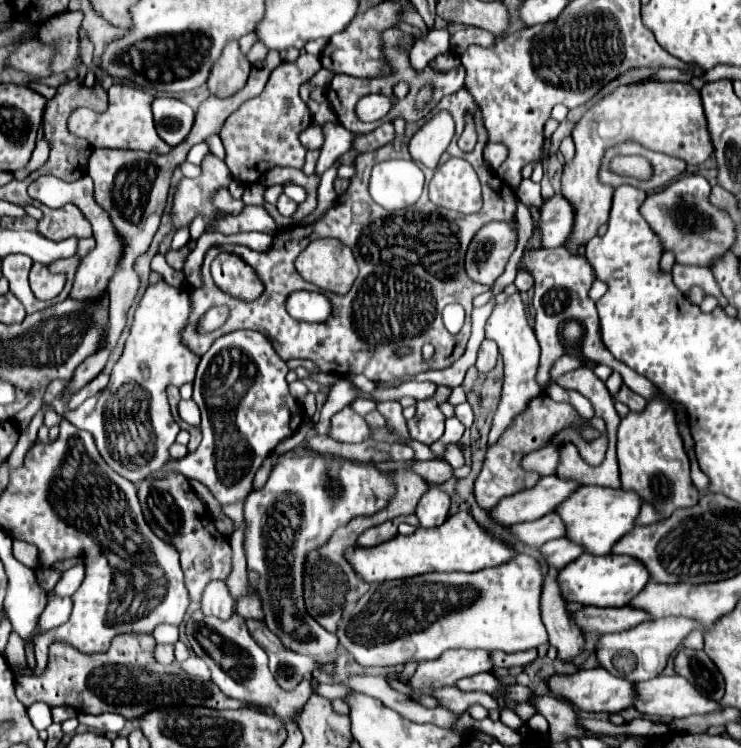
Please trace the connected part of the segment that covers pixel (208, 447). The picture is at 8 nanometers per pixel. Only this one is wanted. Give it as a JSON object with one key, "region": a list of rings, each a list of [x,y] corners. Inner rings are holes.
{"region":[[[237,330],[217,338],[201,356],[193,382],[193,400],[201,410],[203,440],[193,454],[149,474],[147,480],[161,480],[169,474],[191,476],[205,484],[219,504],[233,504],[253,490],[253,476],[273,448],[295,434],[305,412],[289,394],[285,382],[289,368],[271,350],[269,340],[253,330]]]}

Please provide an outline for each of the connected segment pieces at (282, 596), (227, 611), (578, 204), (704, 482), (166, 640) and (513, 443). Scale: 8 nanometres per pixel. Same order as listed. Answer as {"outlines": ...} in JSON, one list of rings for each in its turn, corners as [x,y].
{"outlines":[[[[307,454],[307,456],[283,456],[271,470],[271,476],[263,490],[253,490],[245,500],[245,554],[247,554],[247,568],[259,572],[259,596],[263,602],[265,624],[267,628],[279,636],[279,640],[299,652],[313,656],[319,662],[321,670],[331,672],[335,662],[335,648],[339,644],[333,632],[327,632],[319,626],[305,610],[303,602],[303,562],[309,550],[319,548],[339,526],[347,524],[355,516],[375,514],[377,510],[385,508],[389,498],[393,496],[393,484],[375,468],[367,466],[353,466],[343,458],[331,458],[321,454]]],[[[211,582],[205,588],[201,600],[201,612],[205,612],[207,616],[217,616],[221,620],[227,620],[227,616],[235,612],[235,600],[225,582]]],[[[645,80],[641,84],[619,86],[603,100],[593,104],[575,122],[571,136],[575,142],[575,156],[571,162],[565,164],[561,186],[563,186],[563,196],[573,204],[577,212],[573,234],[567,244],[569,252],[573,254],[581,244],[589,242],[597,234],[597,228],[605,224],[609,218],[613,188],[601,184],[597,176],[607,148],[627,140],[635,140],[637,144],[649,150],[681,158],[687,164],[695,164],[695,166],[703,164],[713,152],[701,96],[689,82]]],[[[691,456],[691,480],[693,480],[693,484],[703,492],[707,486],[709,486],[709,478],[701,472],[701,468],[697,466],[697,460],[695,460],[695,456]]],[[[157,626],[153,630],[153,636],[157,644],[175,644],[179,640],[179,628],[177,626]]],[[[541,394],[541,396],[533,398],[527,404],[525,412],[521,412],[521,416],[515,416],[513,424],[503,432],[503,436],[493,446],[487,448],[489,452],[485,454],[481,474],[475,480],[475,500],[479,502],[479,506],[485,508],[485,510],[491,510],[491,508],[495,508],[499,504],[501,498],[511,496],[515,492],[523,492],[527,488],[533,488],[539,482],[541,476],[537,476],[537,472],[529,472],[529,470],[521,468],[521,460],[529,452],[551,444],[555,434],[559,434],[565,428],[577,428],[587,442],[597,438],[595,428],[591,428],[589,422],[585,418],[581,418],[571,404],[555,402],[547,394]]]]}

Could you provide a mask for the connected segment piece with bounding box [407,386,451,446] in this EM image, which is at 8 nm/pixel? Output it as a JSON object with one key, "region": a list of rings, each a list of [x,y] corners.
{"region":[[[439,386],[431,398],[417,402],[417,412],[421,412],[421,418],[415,416],[413,420],[407,421],[411,438],[430,446],[443,436],[445,416],[441,412],[441,404],[447,402],[449,394],[451,388]]]}

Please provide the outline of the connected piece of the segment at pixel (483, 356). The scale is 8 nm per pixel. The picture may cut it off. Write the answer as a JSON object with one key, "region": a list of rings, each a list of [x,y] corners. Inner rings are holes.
{"region":[[[483,340],[481,348],[479,348],[479,354],[477,354],[477,370],[479,372],[491,372],[497,364],[497,358],[499,358],[499,348],[495,342],[491,340]]]}

